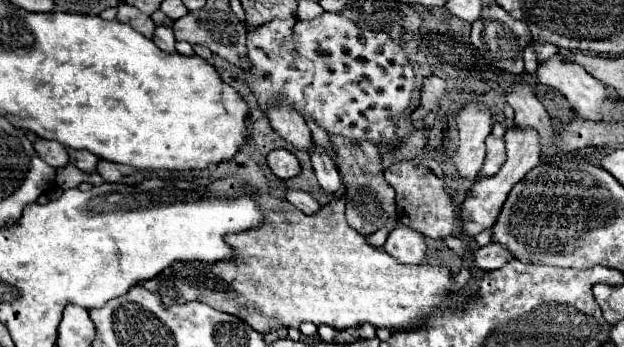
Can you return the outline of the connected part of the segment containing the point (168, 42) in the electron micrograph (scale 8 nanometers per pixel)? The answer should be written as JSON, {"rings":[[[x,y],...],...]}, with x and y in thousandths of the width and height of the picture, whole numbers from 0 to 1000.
{"rings":[[[252,75],[248,81],[248,104],[245,121],[252,127],[252,138],[258,138],[268,156],[280,156],[280,110],[277,110],[277,86],[268,75]]]}

